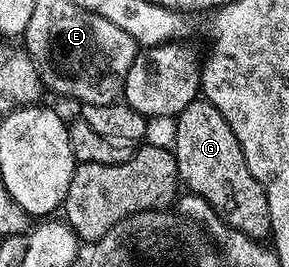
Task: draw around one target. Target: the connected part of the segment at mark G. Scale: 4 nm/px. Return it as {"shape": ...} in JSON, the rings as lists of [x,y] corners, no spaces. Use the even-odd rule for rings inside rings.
{"shape":[[[198,97],[191,105],[187,105],[187,109],[178,113],[175,123],[177,123],[177,128],[173,131],[171,150],[177,159],[177,173],[180,182],[184,186],[186,183],[189,186],[186,188],[192,194],[203,197],[203,201],[207,201],[207,205],[211,205],[211,209],[215,209],[217,216],[227,226],[239,229],[239,233],[252,239],[268,240],[271,235],[271,209],[267,205],[267,193],[263,189],[263,185],[259,185],[259,181],[255,181],[255,177],[251,177],[251,169],[247,169],[243,149],[239,145],[235,133],[231,133],[231,125],[227,125],[227,121],[223,121],[223,113],[219,113],[219,109],[215,109],[215,105],[211,105],[203,97]]]}

